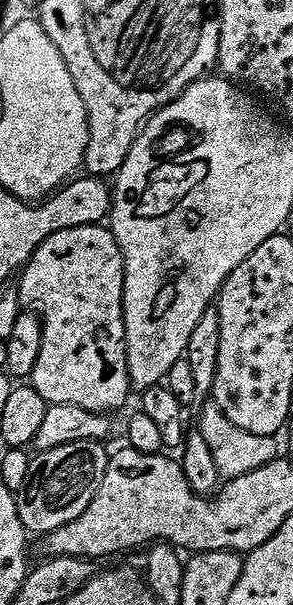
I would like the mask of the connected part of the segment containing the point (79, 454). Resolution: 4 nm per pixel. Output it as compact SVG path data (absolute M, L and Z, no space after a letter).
M96 440L88 442L68 442L68 446L56 446L56 450L37 453L28 466L28 478L22 491L17 493L20 522L27 533L49 534L76 522L84 510L96 498L98 488L106 477L108 452Z

